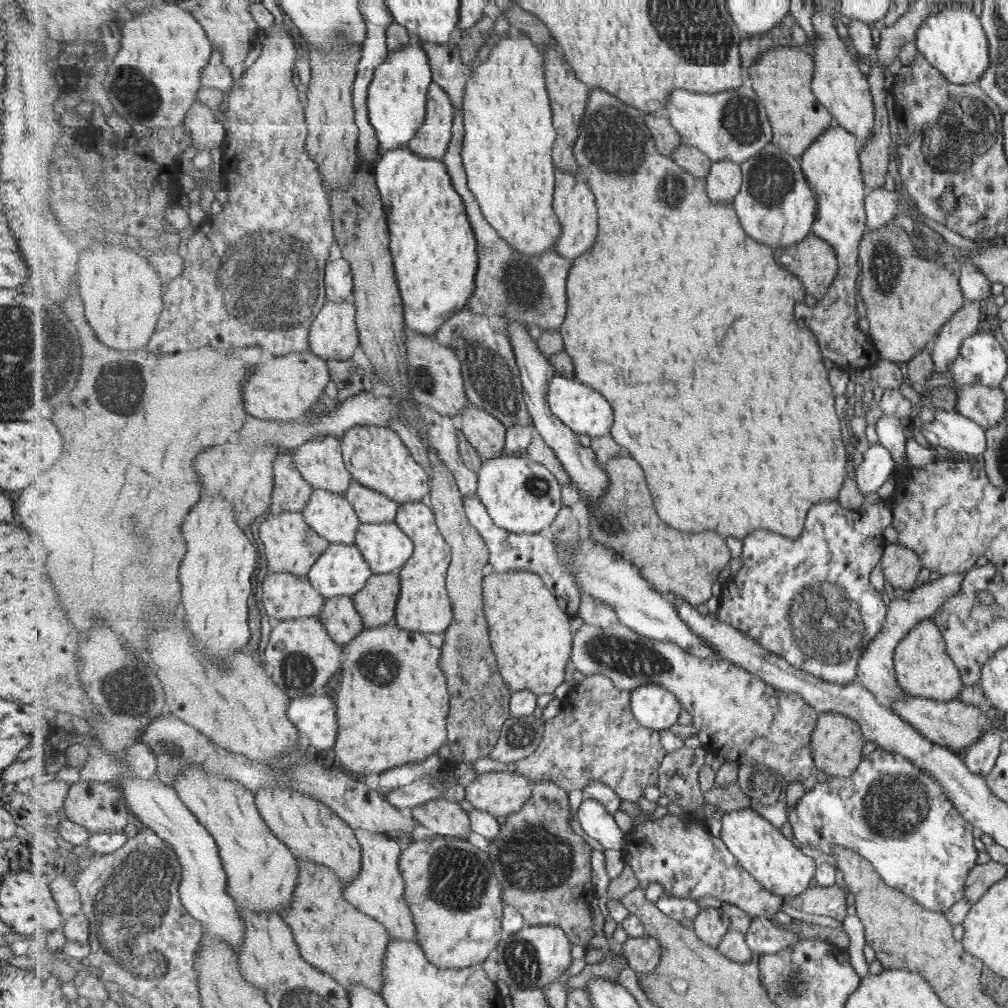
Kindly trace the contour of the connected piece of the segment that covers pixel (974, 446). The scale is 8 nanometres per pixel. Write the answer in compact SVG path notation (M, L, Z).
M934 410L933 420L927 423L919 424L921 438L932 445L936 445L947 455L957 452L963 452L971 460L978 460L986 447L986 438L984 429L976 422L965 418L962 414L949 412L948 410Z

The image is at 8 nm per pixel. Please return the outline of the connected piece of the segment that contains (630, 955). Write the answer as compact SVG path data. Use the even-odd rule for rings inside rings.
M646 933L639 938L629 937L621 945L621 950L627 959L627 967L635 971L638 979L643 979L659 967L659 960L663 956L661 947L660 941Z

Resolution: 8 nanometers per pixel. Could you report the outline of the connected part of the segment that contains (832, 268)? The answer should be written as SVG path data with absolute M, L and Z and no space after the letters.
M811 233L785 251L792 257L787 269L803 281L811 296L822 299L840 271L838 254L833 245Z

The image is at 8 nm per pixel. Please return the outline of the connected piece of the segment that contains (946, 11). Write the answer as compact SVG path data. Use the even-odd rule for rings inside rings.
M947 1L943 8L938 7L936 14L923 20L915 30L915 48L951 84L976 84L991 63L988 39L979 22L963 4Z

